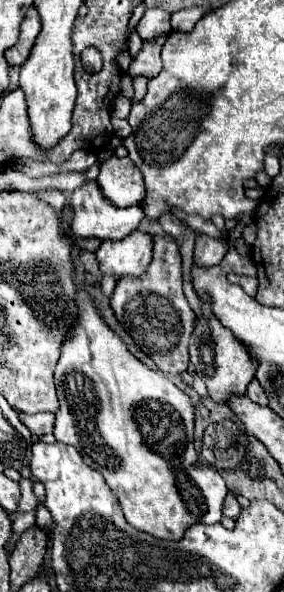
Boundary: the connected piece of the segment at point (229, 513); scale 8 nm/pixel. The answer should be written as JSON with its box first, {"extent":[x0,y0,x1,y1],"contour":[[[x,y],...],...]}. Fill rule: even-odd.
{"extent":[223,491,241,519],"contour":[[[229,491],[224,500],[223,515],[232,519],[236,519],[240,514],[240,511],[241,506],[237,501],[236,495]]]}

